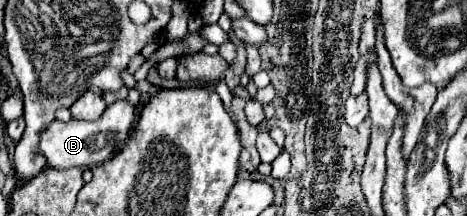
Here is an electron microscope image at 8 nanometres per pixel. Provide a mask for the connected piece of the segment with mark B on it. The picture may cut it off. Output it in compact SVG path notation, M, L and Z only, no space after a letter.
M116 101L106 107L100 119L96 121L54 121L40 137L40 153L46 157L48 165L54 169L70 169L70 167L94 167L114 157L114 153L124 147L128 141L134 123L138 119L138 111L130 101Z

